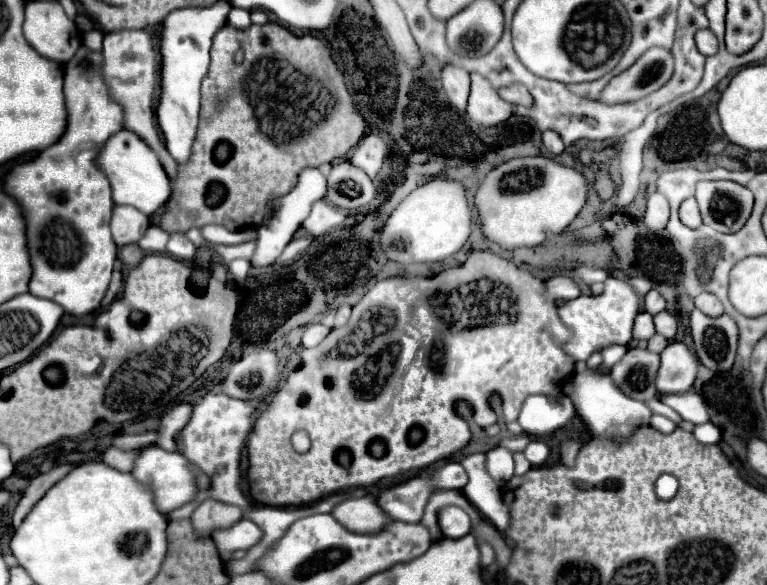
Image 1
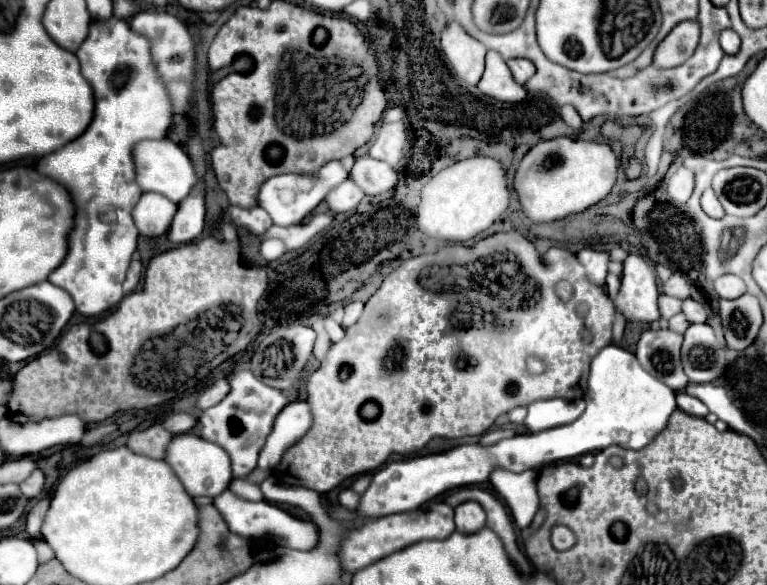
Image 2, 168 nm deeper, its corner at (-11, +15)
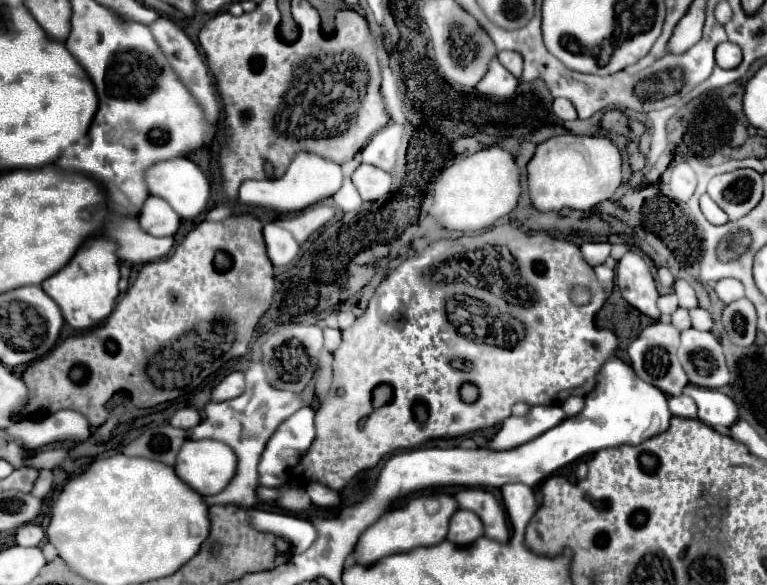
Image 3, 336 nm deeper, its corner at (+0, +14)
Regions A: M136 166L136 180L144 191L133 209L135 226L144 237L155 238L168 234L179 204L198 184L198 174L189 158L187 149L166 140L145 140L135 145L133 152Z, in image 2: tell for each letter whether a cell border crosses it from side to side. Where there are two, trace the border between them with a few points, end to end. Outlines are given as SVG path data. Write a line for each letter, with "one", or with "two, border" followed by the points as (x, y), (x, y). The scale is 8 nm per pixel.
A: two, border (144, 192), (154, 191), (161, 193), (178, 205)

